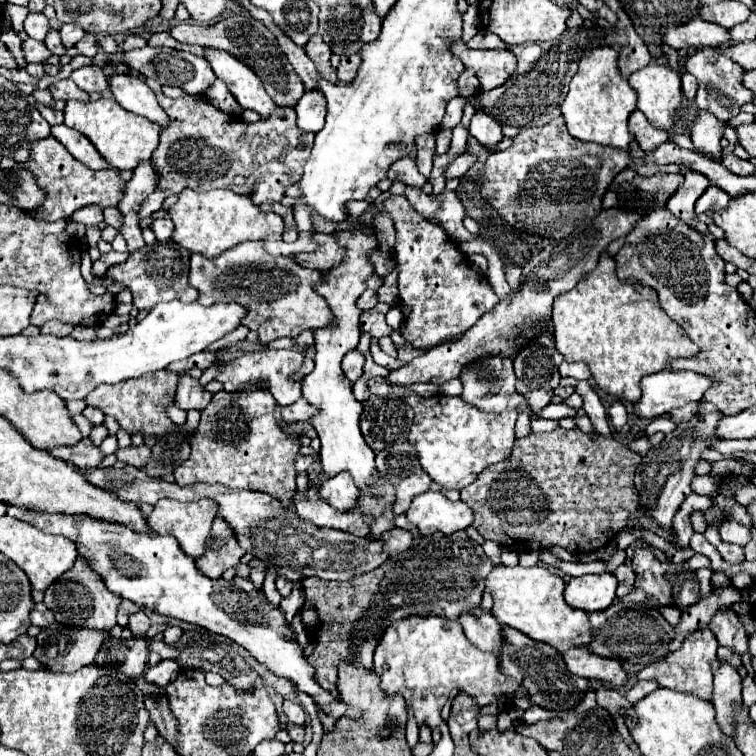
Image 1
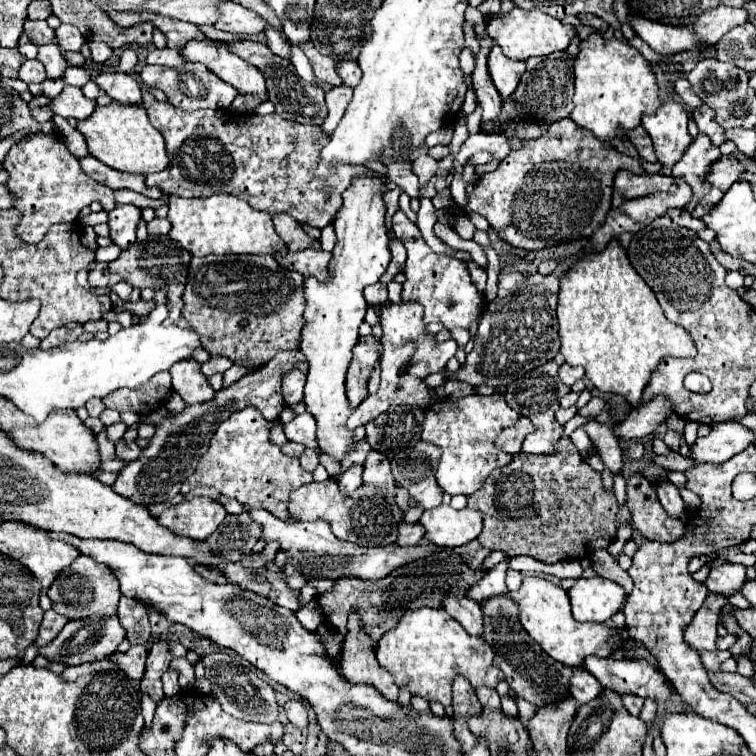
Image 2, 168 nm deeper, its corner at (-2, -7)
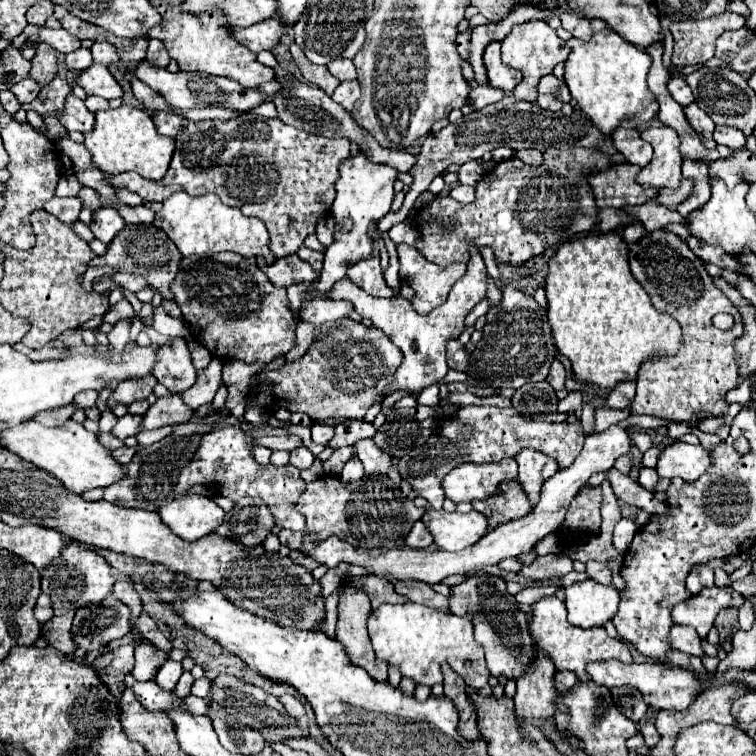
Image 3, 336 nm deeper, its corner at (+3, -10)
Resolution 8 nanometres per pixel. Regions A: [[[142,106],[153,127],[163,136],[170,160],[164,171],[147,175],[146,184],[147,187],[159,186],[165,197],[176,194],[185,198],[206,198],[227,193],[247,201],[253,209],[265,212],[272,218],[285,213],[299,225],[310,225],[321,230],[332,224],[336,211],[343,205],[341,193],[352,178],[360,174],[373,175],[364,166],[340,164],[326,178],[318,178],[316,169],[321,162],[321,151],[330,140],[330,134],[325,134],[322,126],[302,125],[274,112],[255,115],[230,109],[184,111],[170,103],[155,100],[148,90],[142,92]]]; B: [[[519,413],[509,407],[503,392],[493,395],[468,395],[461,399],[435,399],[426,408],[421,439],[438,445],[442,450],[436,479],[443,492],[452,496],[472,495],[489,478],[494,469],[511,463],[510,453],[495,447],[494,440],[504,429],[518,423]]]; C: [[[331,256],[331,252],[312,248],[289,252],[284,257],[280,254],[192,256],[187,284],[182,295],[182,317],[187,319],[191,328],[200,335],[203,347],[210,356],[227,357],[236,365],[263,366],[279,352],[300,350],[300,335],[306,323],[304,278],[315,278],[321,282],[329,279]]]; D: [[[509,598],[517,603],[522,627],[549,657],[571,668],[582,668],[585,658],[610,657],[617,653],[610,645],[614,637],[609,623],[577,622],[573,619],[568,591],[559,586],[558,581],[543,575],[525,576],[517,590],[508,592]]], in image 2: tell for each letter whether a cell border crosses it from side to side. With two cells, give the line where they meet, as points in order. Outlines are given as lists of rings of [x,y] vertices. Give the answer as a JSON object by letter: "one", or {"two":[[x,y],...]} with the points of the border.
{"A":"one","B":"one","C":{"two":[[274,256],[276,262],[281,267],[295,270],[304,277]]},"D":"one"}

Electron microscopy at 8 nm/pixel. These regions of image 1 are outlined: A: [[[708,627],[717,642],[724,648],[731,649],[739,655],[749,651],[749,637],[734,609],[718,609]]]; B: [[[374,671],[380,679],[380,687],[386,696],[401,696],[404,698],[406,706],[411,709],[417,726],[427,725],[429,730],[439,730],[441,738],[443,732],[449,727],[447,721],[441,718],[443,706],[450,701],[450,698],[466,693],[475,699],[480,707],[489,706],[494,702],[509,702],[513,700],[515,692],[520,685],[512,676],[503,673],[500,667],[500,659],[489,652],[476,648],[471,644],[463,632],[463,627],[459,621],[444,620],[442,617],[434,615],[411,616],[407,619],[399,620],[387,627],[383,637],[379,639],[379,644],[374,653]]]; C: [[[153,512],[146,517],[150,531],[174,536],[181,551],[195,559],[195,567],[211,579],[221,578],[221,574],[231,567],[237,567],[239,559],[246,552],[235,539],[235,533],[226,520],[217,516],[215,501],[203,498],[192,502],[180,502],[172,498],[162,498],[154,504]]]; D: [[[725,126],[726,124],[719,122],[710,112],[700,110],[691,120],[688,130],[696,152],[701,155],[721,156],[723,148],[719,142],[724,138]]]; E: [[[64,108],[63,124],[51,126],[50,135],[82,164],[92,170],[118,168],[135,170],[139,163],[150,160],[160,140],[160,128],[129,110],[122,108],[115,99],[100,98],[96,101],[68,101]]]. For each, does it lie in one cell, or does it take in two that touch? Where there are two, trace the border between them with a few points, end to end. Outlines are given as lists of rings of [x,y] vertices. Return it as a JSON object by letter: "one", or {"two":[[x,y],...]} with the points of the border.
{"A":"one","B":"one","C":{"two":[[216,515],[213,518],[207,537],[207,547],[195,559]]},"D":"one","E":{"two":[[64,124],[83,134],[109,167]]}}

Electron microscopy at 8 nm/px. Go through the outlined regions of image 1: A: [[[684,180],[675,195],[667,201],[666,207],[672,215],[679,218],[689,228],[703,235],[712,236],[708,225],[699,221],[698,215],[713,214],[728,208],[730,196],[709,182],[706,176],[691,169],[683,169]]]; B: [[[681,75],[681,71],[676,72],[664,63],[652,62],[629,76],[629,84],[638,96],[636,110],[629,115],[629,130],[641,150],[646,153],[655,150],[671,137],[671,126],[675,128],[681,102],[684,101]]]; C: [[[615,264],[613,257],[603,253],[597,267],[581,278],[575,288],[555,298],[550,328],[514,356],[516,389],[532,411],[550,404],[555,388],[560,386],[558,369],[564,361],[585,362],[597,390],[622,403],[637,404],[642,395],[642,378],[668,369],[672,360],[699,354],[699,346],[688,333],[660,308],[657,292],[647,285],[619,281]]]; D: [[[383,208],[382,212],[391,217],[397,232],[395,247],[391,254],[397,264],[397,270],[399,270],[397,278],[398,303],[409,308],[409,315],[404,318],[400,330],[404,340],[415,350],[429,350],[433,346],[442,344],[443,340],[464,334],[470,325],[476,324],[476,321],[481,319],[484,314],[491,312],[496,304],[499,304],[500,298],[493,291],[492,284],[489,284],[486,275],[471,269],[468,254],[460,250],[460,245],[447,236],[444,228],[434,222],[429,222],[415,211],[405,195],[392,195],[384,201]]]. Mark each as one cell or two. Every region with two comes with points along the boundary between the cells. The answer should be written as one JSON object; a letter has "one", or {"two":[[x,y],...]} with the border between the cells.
{"A":{"two":[[710,183],[696,200],[693,209],[698,214]]},"B":{"two":[[636,109],[656,126],[670,132]]},"C":{"two":[[550,327],[556,349],[564,360]]},"D":"one"}

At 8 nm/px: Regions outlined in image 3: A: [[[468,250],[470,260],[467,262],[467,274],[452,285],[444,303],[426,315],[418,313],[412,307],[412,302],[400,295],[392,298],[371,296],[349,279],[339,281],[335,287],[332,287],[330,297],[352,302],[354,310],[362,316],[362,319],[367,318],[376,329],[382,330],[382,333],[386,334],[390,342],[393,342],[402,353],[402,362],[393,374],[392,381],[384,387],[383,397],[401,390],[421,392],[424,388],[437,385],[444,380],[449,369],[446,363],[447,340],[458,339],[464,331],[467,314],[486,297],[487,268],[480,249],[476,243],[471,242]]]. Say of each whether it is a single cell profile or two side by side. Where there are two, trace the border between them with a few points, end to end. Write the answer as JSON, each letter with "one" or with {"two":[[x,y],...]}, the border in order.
{"A":"one"}

